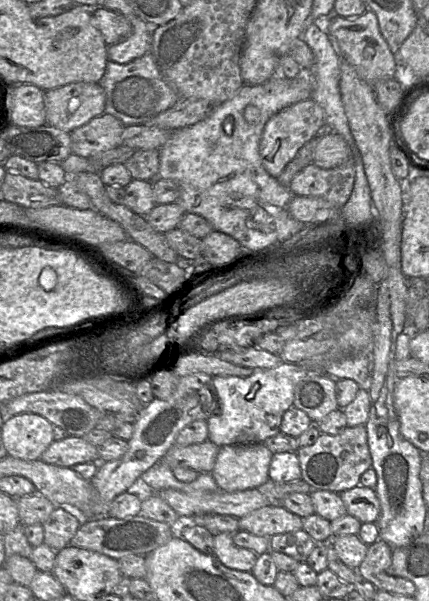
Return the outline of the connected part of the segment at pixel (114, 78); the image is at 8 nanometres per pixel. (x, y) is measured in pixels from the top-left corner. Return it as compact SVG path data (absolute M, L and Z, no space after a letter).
M150 52L127 64L108 61L99 84L106 95L105 113L115 116L125 126L148 123L180 100L176 91L162 77Z

